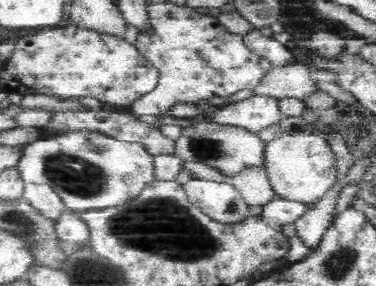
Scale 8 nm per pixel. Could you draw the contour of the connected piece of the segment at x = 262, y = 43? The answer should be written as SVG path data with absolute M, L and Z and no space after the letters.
M253 30L249 34L244 35L246 45L255 54L267 59L271 66L287 66L293 64L293 54L291 53L290 44L282 44L273 39L273 37L265 37L258 30Z

